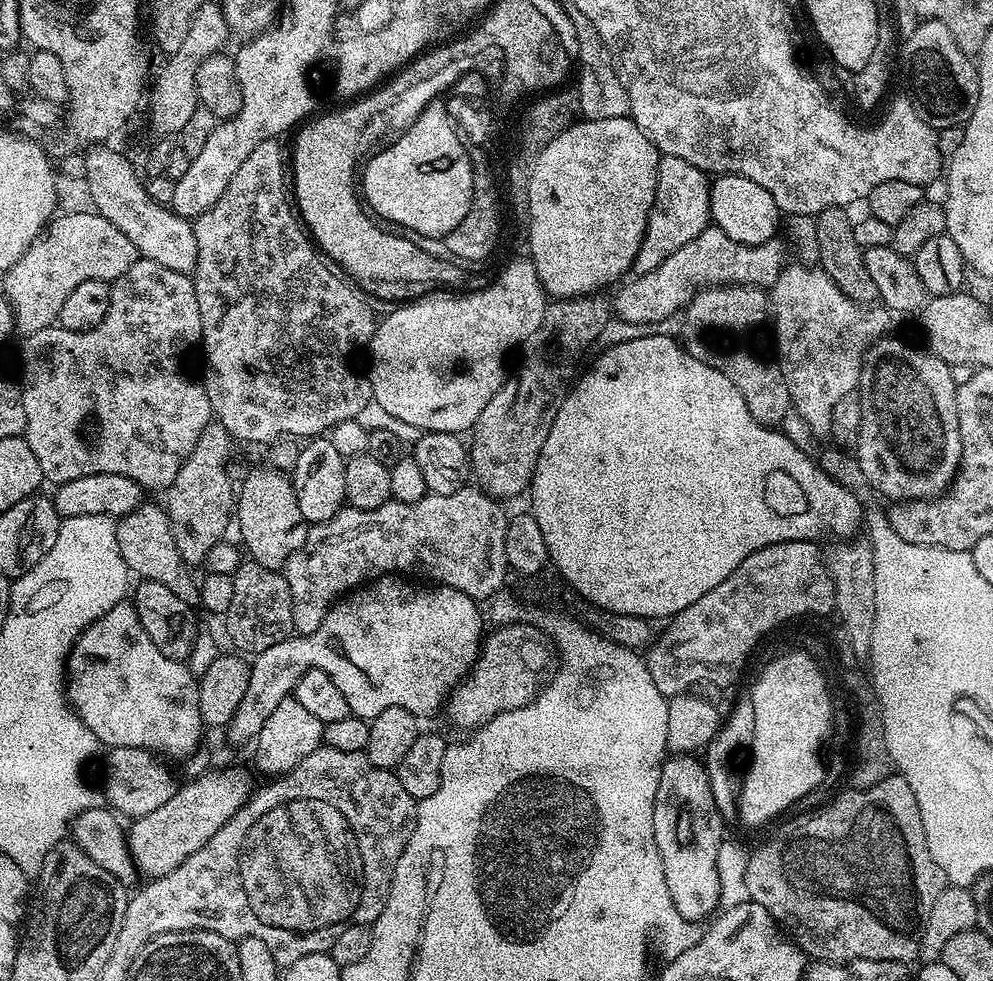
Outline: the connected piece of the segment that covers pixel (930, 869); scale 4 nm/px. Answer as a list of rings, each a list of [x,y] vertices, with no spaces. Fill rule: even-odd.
[[[893,774],[869,788],[847,791],[809,816],[786,821],[761,848],[751,849],[746,866],[748,900],[766,909],[813,961],[893,960],[908,964],[919,957],[930,910],[946,887],[944,875],[926,846],[922,814],[904,776]]]

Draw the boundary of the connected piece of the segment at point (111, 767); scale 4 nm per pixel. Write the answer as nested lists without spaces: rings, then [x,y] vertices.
[[[113,748],[111,751],[107,753],[109,756],[104,760],[104,792],[102,788],[102,796],[106,799],[107,807],[111,808],[113,812],[119,814],[121,817],[128,816],[127,818],[135,818],[137,816],[145,816],[146,814],[151,814],[153,810],[158,810],[158,806],[162,806],[165,802],[168,801],[169,798],[174,798],[174,794],[176,793],[176,789],[178,787],[178,780],[175,780],[172,777],[172,772],[167,768],[165,761],[161,759],[157,753],[148,752],[145,748]]]

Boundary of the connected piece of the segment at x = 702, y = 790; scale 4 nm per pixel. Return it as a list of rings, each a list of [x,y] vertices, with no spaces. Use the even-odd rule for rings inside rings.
[[[676,754],[665,759],[663,766],[660,767],[658,794],[654,798],[654,842],[662,858],[662,874],[666,874],[666,890],[670,890],[670,898],[681,921],[704,919],[707,921],[721,907],[718,854],[725,839],[724,829],[726,824],[721,820],[718,807],[714,804],[710,778],[707,777],[704,764],[692,754]]]

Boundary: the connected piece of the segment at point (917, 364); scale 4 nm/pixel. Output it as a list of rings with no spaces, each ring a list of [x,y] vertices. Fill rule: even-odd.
[[[885,335],[864,353],[864,369],[860,371],[858,389],[862,402],[862,430],[854,455],[862,466],[862,474],[866,474],[868,485],[885,501],[934,500],[951,488],[960,471],[962,438],[956,409],[958,380],[952,377],[953,369],[942,362],[942,358],[894,337]]]

